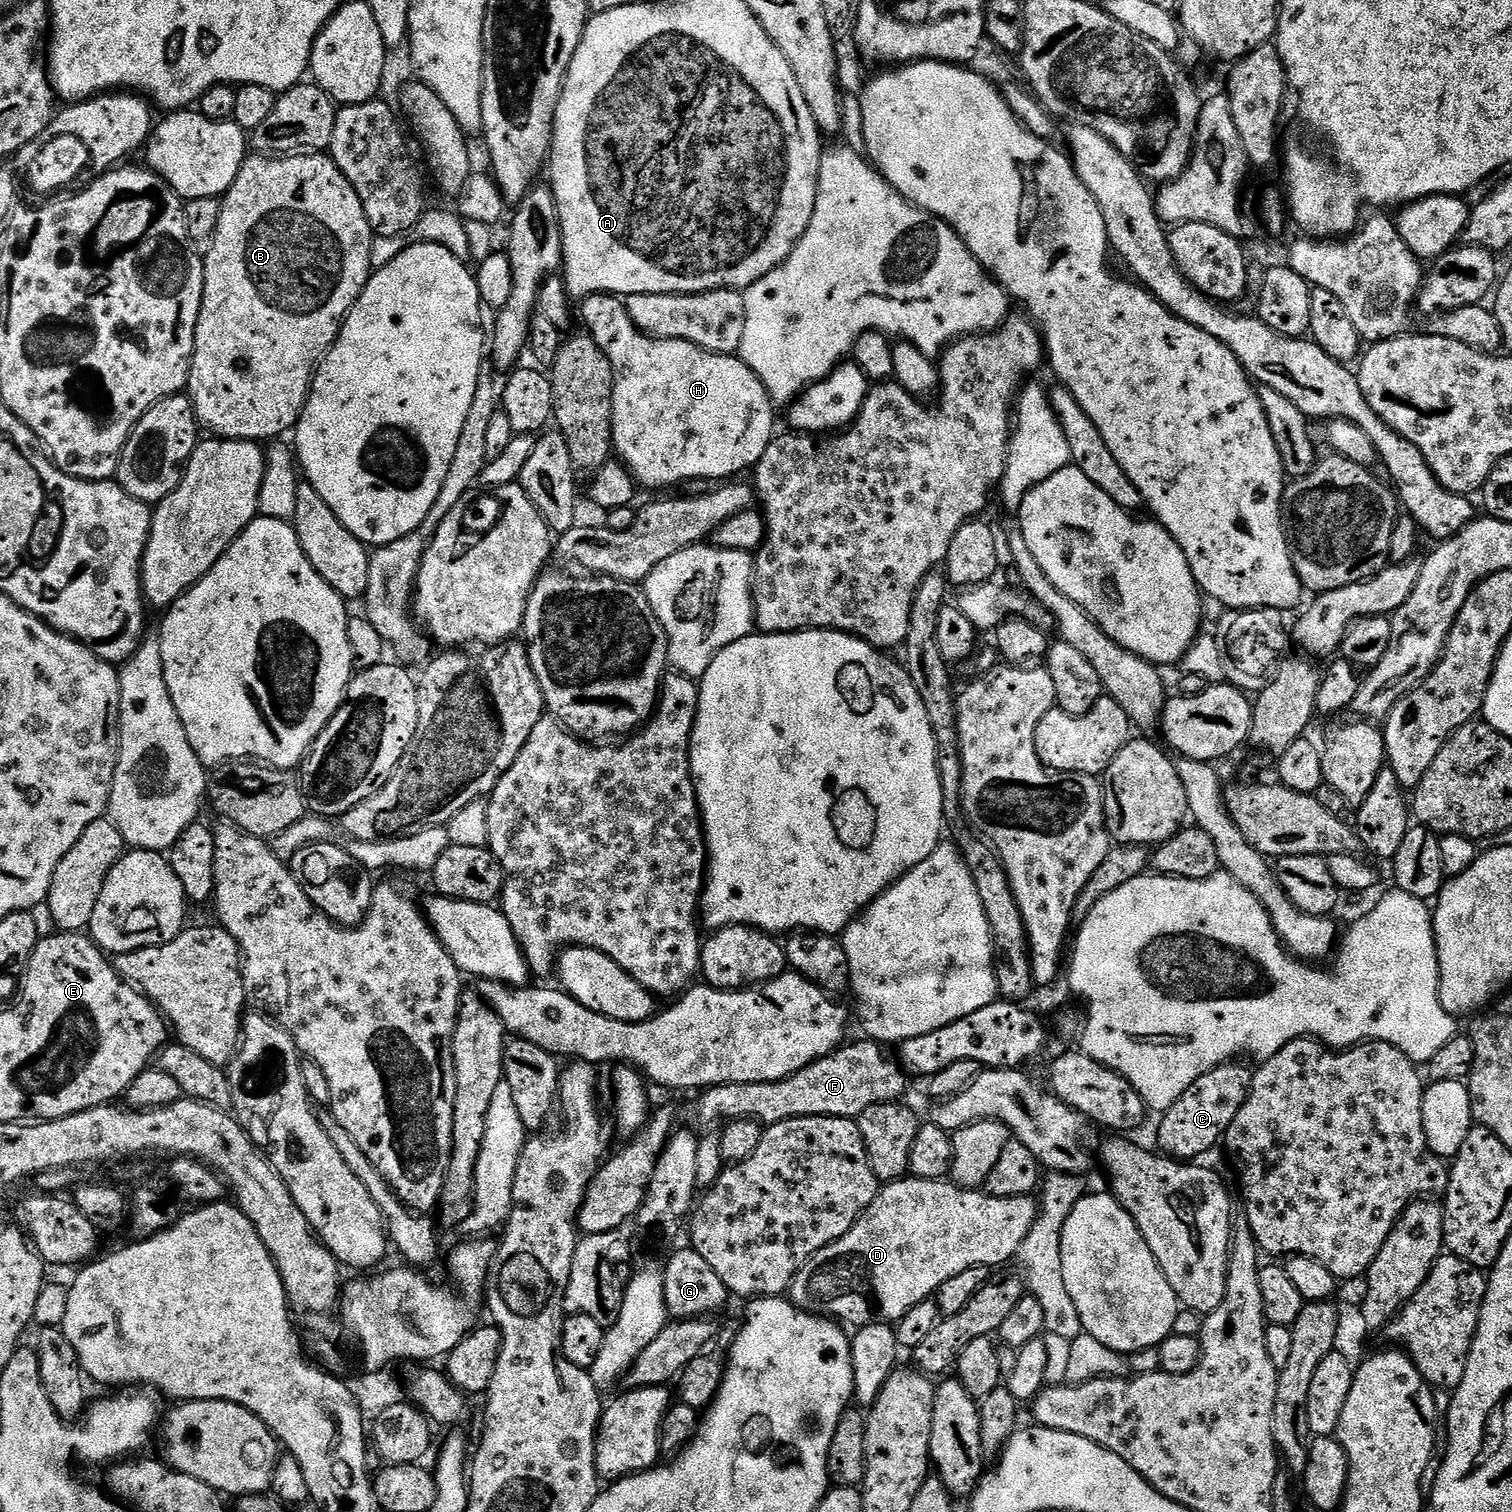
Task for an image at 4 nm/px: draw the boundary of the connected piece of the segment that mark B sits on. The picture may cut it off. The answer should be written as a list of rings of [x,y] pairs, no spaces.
[[[252,154],[245,159],[244,165],[238,170],[238,178],[234,178],[234,186],[230,186],[230,190],[224,193],[220,200],[220,213],[218,214],[218,230],[214,234],[214,242],[207,248],[206,255],[203,257],[204,262],[204,297],[202,298],[202,306],[198,314],[198,326],[196,327],[196,341],[194,342],[194,354],[192,355],[192,365],[190,366],[190,374],[188,375],[188,386],[186,395],[191,400],[194,410],[196,411],[196,419],[201,425],[204,424],[209,428],[209,433],[215,434],[217,437],[226,440],[254,440],[257,442],[275,441],[283,432],[291,433],[297,422],[300,420],[300,412],[304,409],[304,403],[308,401],[308,389],[312,387],[313,375],[320,363],[324,359],[324,355],[328,353],[333,342],[338,338],[340,327],[344,325],[344,318],[354,306],[354,302],[362,294],[362,290],[368,284],[368,278],[372,275],[374,269],[372,266],[372,241],[374,233],[370,222],[366,218],[366,210],[362,206],[362,198],[358,198],[358,194],[354,190],[354,186],[350,186],[350,182],[346,178],[346,174],[342,174],[342,170],[338,170],[338,166],[333,162],[331,155],[328,154],[285,154],[282,156],[274,156],[271,154]]]

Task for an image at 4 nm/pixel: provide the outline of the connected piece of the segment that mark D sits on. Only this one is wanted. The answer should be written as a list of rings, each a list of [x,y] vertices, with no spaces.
[[[905,1178],[885,1183],[881,1187],[880,1193],[874,1198],[874,1202],[858,1218],[858,1222],[838,1242],[826,1246],[822,1250],[815,1252],[804,1265],[797,1270],[795,1278],[792,1280],[790,1289],[790,1299],[794,1307],[802,1312],[811,1312],[825,1318],[835,1318],[845,1325],[854,1324],[861,1326],[873,1324],[876,1321],[895,1322],[907,1314],[911,1308],[916,1308],[924,1299],[931,1297],[942,1286],[942,1282],[954,1278],[954,1274],[962,1274],[962,1270],[970,1270],[974,1266],[982,1266],[991,1269],[992,1264],[1004,1264],[1008,1259],[1015,1257],[1020,1251],[1022,1242],[1026,1234],[1030,1234],[1030,1226],[1034,1226],[1038,1204],[1032,1196],[1015,1196],[1014,1198],[998,1198],[988,1195],[984,1190],[973,1190],[970,1188],[959,1188],[957,1184],[943,1180],[917,1180],[915,1178]]]

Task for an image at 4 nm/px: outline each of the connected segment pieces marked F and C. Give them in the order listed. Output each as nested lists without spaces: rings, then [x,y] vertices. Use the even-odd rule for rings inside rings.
[[[867,1038],[859,1039],[853,1044],[845,1043],[832,1055],[815,1060],[810,1066],[798,1070],[798,1074],[790,1074],[790,1078],[778,1082],[718,1084],[707,1089],[700,1100],[701,1122],[716,1126],[716,1123],[730,1120],[757,1120],[767,1126],[815,1116],[851,1120],[870,1110],[870,1106],[897,1103],[908,1088],[909,1077],[893,1057],[892,1061],[884,1053],[887,1052],[885,1045]]]
[[[1240,1063],[1220,1064],[1202,1074],[1202,1078],[1198,1078],[1198,1082],[1194,1082],[1190,1090],[1186,1090],[1186,1094],[1174,1102],[1174,1106],[1162,1113],[1156,1140],[1163,1155],[1181,1162],[1196,1162],[1204,1158],[1200,1156],[1206,1155],[1215,1144],[1217,1147],[1223,1141],[1230,1122],[1238,1118],[1238,1110],[1242,1110],[1252,1085],[1253,1069]]]

